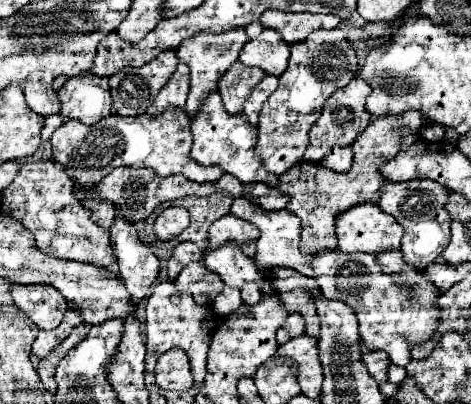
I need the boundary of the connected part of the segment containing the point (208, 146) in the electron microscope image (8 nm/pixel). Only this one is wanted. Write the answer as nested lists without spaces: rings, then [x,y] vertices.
[[[219,91],[211,93],[209,99],[203,103],[201,113],[191,119],[191,133],[193,133],[193,149],[191,149],[191,157],[203,165],[217,165],[221,167],[225,173],[235,175],[241,183],[253,183],[253,181],[261,181],[265,185],[277,187],[279,183],[279,175],[271,175],[265,167],[263,161],[259,159],[259,155],[255,155],[255,139],[257,139],[257,127],[253,127],[247,117],[243,115],[229,115],[221,103]]]

